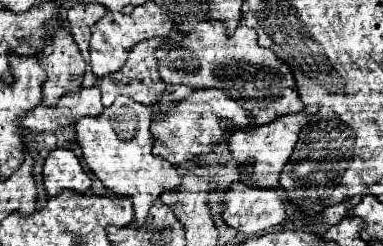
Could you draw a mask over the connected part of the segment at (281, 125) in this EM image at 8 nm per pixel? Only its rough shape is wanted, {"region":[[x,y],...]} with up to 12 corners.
{"region":[[308,113],[234,131],[230,153],[256,159],[252,179],[276,187]]}

